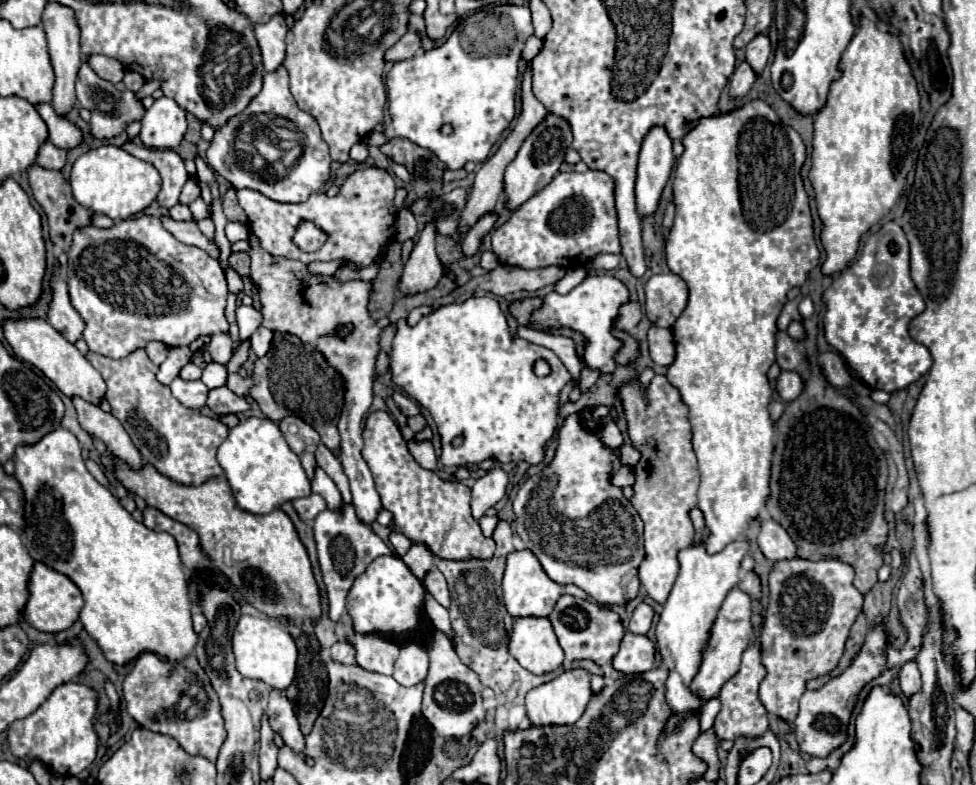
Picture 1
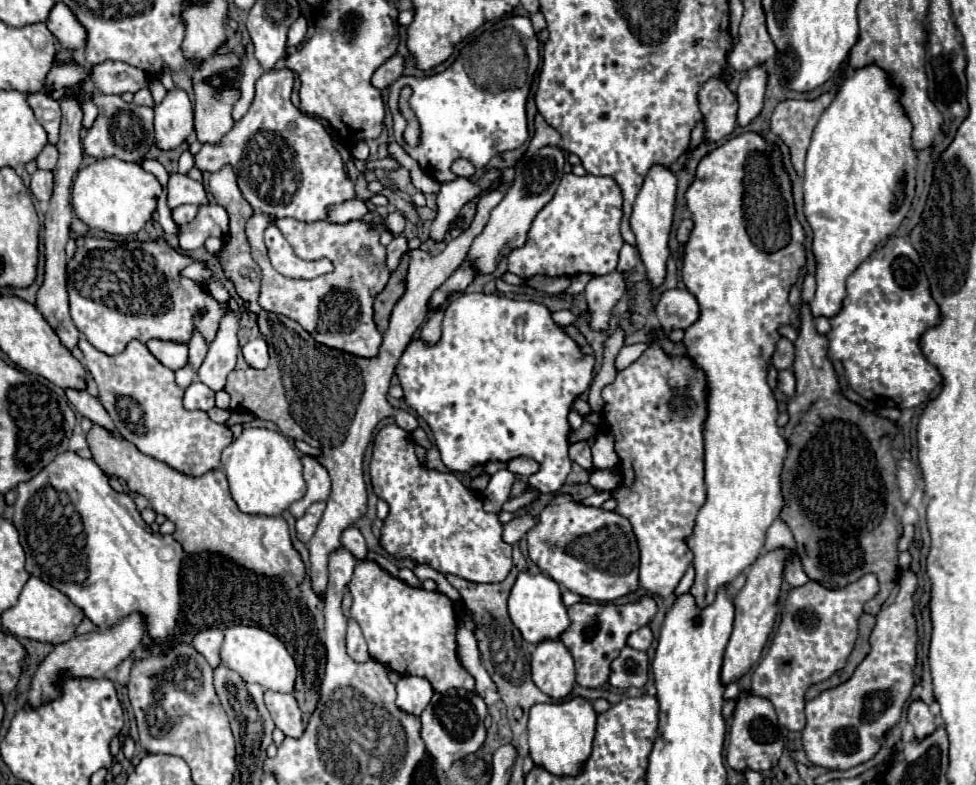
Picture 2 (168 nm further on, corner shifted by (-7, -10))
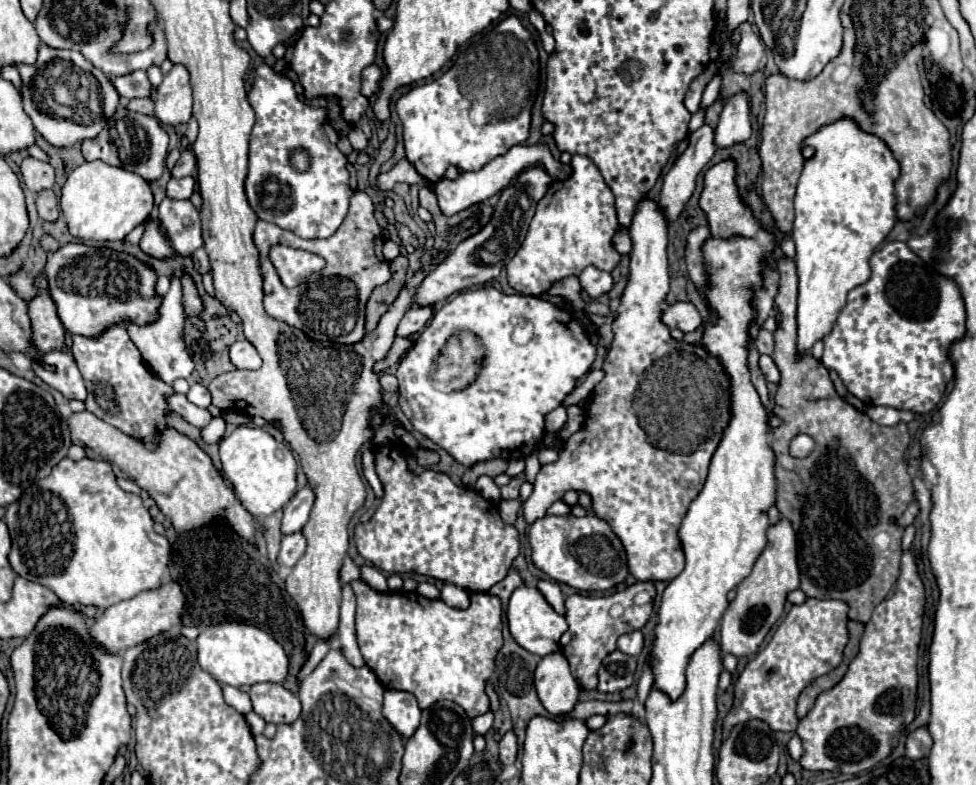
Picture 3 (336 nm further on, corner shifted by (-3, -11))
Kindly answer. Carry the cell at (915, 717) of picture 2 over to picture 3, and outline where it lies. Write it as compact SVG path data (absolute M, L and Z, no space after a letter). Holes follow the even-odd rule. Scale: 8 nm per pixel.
M917 727L905 739L905 755L907 757L925 757L925 755L929 755L931 745L933 745L933 739L931 739L927 727Z

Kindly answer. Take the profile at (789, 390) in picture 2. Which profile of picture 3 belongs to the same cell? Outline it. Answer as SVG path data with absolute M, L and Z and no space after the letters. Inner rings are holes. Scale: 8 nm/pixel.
M761 357L759 359L759 367L761 367L761 371L763 371L763 375L765 375L767 381L779 383L781 375L779 375L779 369L777 369L777 365L775 365L775 361L771 357Z

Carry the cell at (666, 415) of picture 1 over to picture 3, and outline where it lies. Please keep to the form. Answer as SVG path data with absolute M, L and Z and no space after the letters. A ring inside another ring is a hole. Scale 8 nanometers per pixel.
M643 197L637 207L635 207L635 215L631 219L631 225L629 225L629 237L631 237L631 243L633 243L633 251L631 251L631 273L629 273L629 281L627 281L627 287L623 291L623 297L621 297L621 305L619 305L619 317L613 321L613 333L615 333L615 339L611 343L611 349L607 353L607 359L603 363L603 369L605 369L605 377L603 381L591 391L589 395L589 405L585 407L585 423L583 427L573 433L565 445L561 447L561 453L559 453L559 461L553 463L553 465L543 465L539 475L537 475L537 481L535 481L535 487L533 487L533 493L531 497L523 503L523 517L525 521L531 525L533 521L541 519L547 511L547 507L561 499L565 495L565 491L569 489L575 489L575 491L585 491L593 497L593 509L595 509L595 515L603 521L607 521L611 525L611 529L615 531L615 535L623 541L623 547L627 551L627 563L629 563L629 573L637 579L637 581L651 581L651 583L657 583L657 581L671 581L675 579L683 567L685 567L685 557L683 557L683 549L681 549L681 541L677 537L677 531L679 531L679 525L687 513L687 507L689 503L699 495L699 491L703 489L703 483L705 483L705 477L707 477L707 467L709 467L709 461L711 461L711 455L713 451L717 449L719 441L721 441L721 435L723 435L723 429L729 421L729 381L727 381L727 375L721 367L721 363L711 357L701 345L689 345L689 343L683 343L683 341L675 341L671 335L669 335L669 329L667 325L663 325L661 321L661 303L665 301L665 295L669 293L669 265L667 265L667 217L661 209L661 205L649 197Z

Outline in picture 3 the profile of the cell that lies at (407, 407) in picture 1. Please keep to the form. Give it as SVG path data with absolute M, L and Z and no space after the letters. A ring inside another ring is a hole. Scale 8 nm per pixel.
M380 373L379 383L385 391L397 392L399 389L399 381L395 375Z

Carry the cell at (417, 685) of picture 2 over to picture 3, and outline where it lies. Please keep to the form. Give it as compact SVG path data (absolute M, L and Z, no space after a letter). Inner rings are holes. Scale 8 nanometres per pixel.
M389 689L385 691L383 715L387 717L387 721L391 721L391 725L395 725L395 729L399 729L399 733L403 733L405 739L409 739L411 733L415 733L415 729L419 727L421 709L413 693Z

